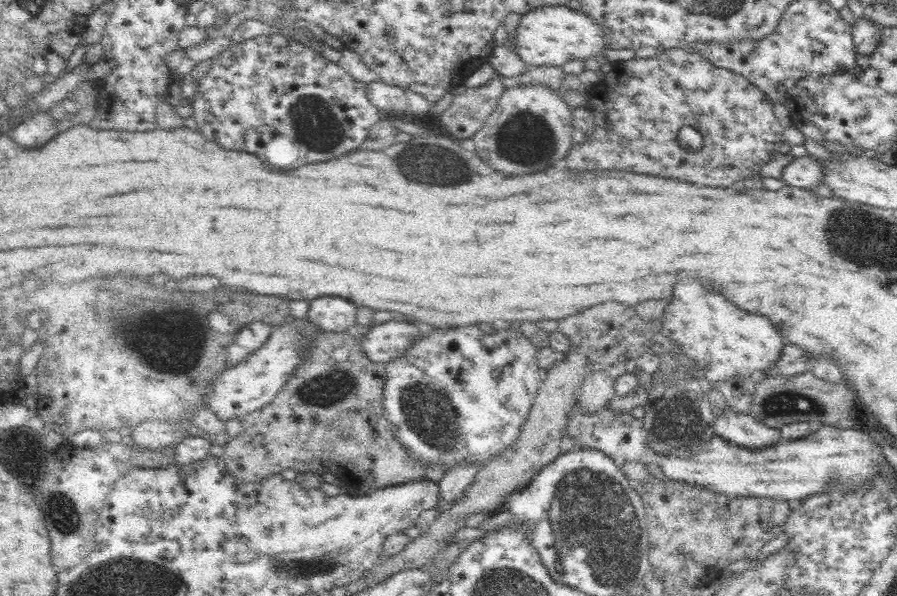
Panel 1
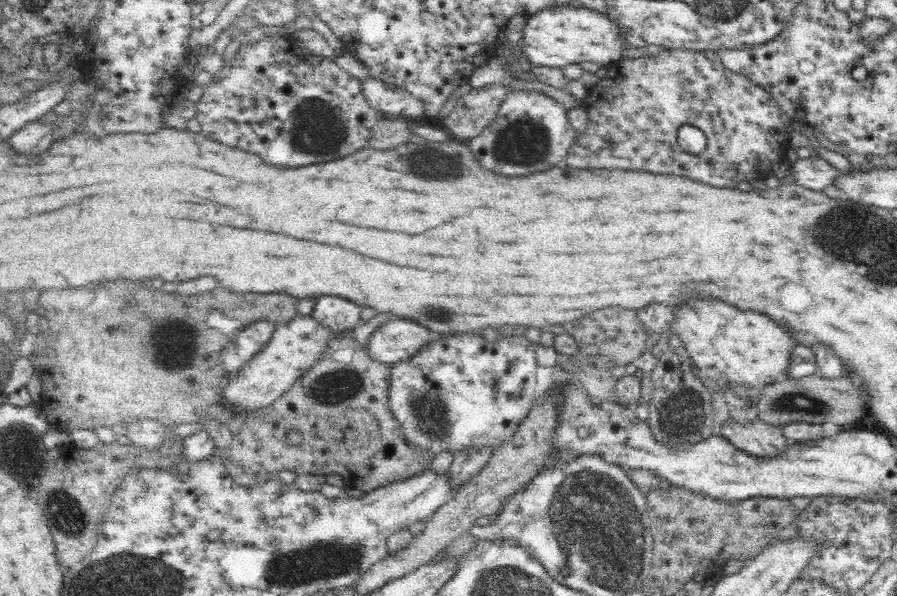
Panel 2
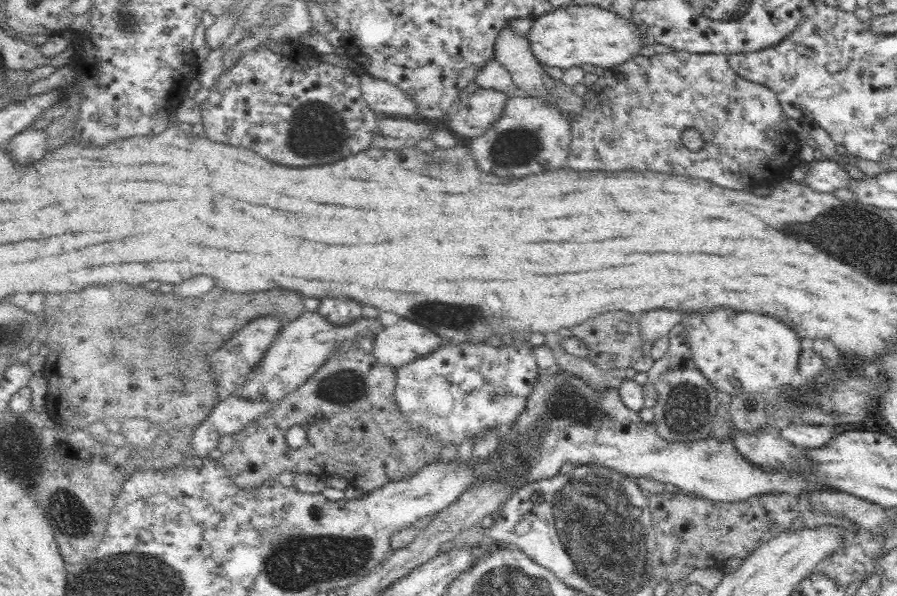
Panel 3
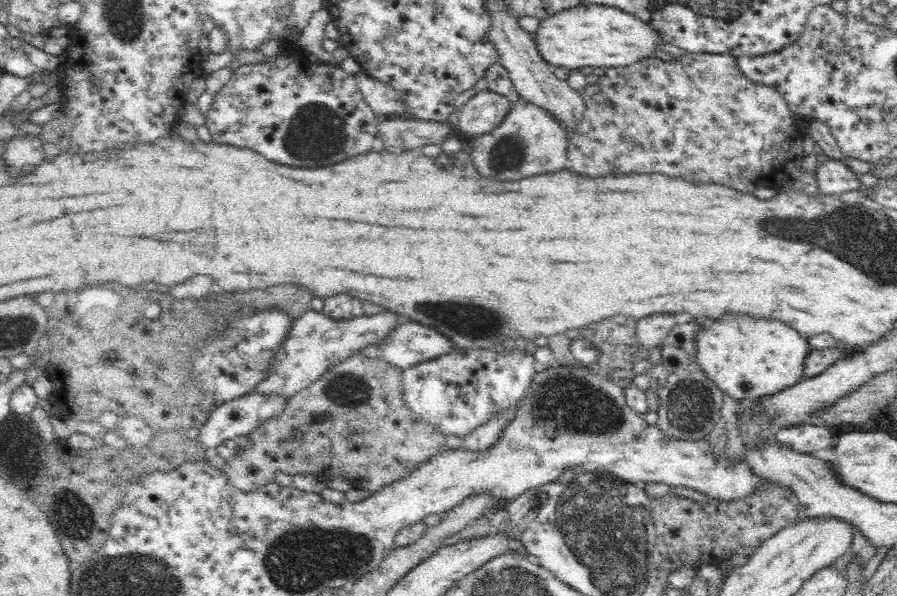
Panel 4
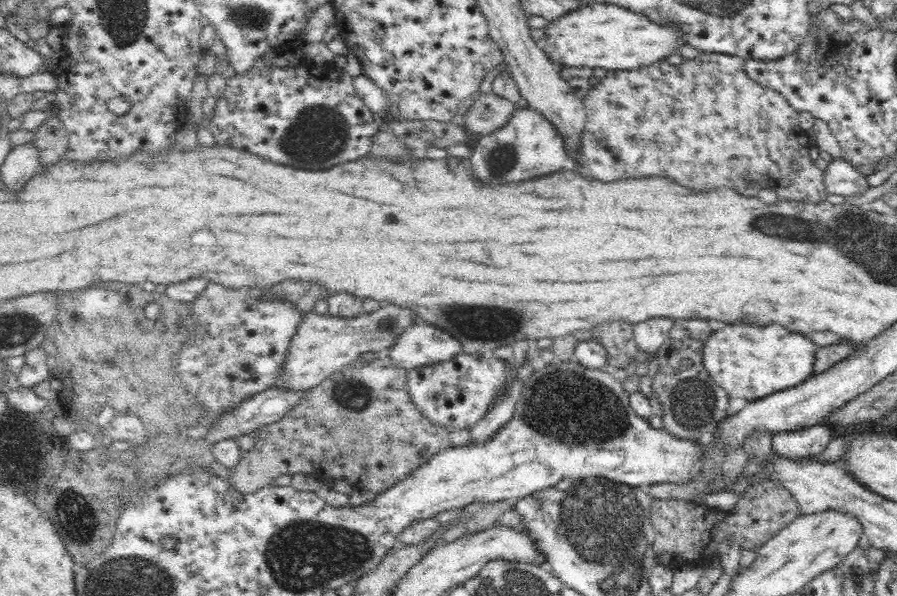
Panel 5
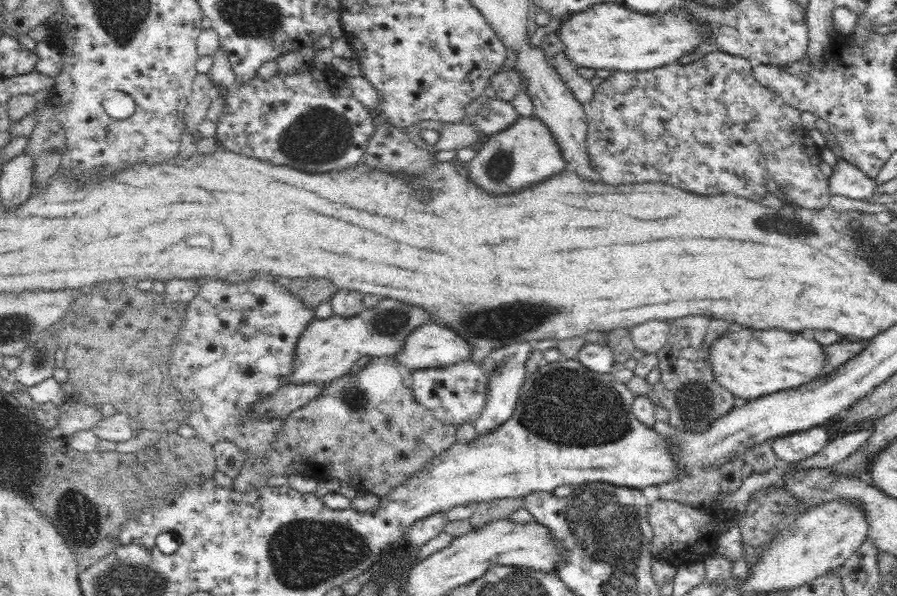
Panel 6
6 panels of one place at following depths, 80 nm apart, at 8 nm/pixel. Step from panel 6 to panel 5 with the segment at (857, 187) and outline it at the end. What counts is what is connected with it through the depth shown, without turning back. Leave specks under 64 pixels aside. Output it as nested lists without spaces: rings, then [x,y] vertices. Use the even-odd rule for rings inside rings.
[[[842,157],[829,162],[823,181],[828,195],[854,196],[864,193],[870,187],[866,176]]]

